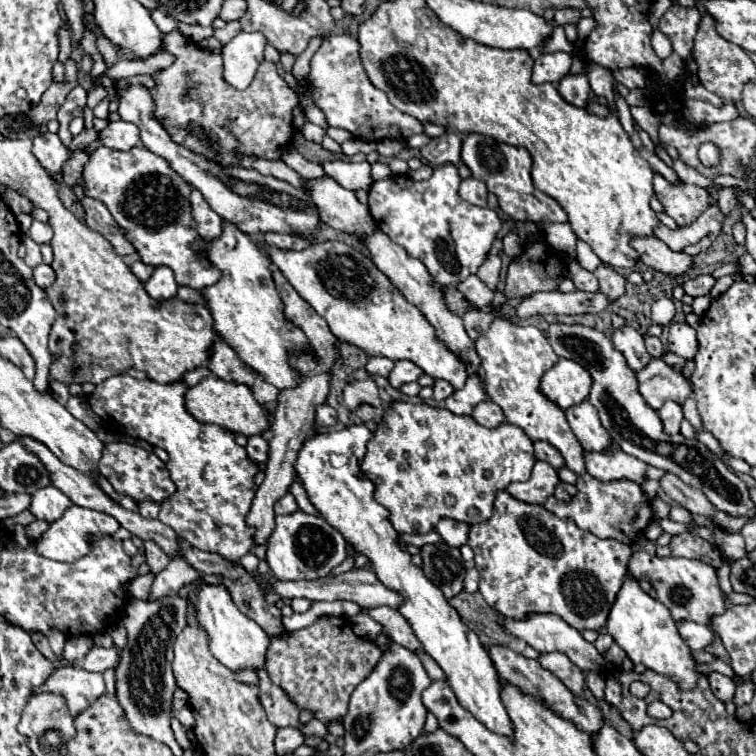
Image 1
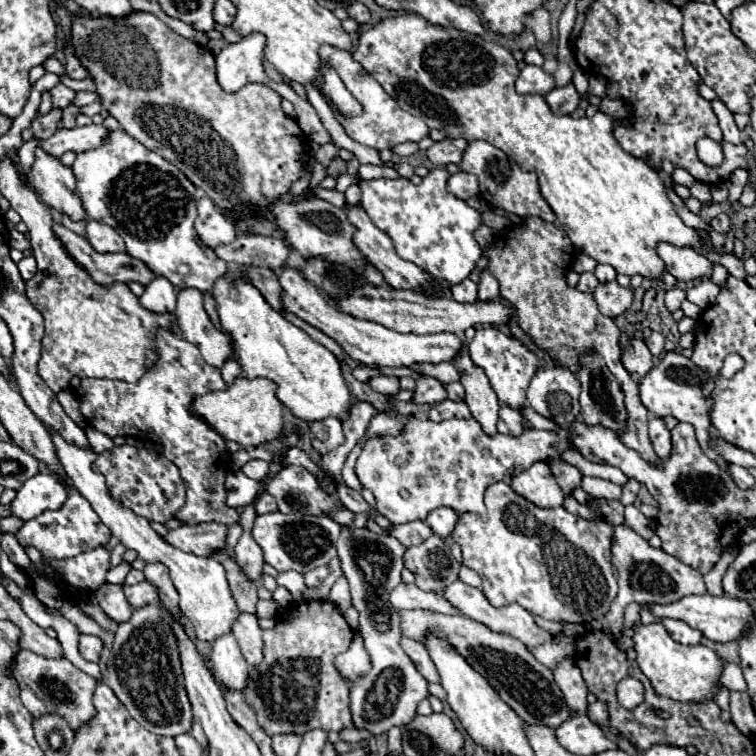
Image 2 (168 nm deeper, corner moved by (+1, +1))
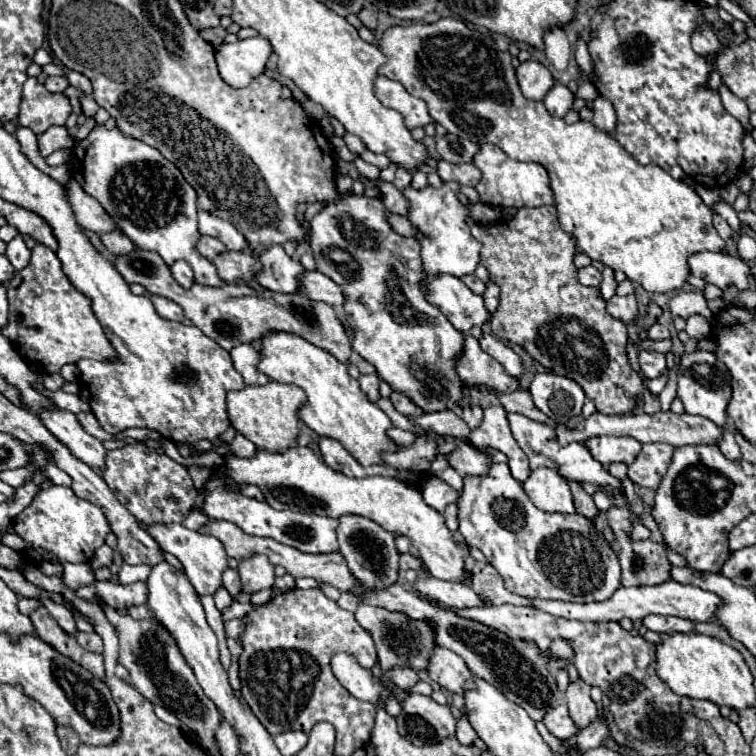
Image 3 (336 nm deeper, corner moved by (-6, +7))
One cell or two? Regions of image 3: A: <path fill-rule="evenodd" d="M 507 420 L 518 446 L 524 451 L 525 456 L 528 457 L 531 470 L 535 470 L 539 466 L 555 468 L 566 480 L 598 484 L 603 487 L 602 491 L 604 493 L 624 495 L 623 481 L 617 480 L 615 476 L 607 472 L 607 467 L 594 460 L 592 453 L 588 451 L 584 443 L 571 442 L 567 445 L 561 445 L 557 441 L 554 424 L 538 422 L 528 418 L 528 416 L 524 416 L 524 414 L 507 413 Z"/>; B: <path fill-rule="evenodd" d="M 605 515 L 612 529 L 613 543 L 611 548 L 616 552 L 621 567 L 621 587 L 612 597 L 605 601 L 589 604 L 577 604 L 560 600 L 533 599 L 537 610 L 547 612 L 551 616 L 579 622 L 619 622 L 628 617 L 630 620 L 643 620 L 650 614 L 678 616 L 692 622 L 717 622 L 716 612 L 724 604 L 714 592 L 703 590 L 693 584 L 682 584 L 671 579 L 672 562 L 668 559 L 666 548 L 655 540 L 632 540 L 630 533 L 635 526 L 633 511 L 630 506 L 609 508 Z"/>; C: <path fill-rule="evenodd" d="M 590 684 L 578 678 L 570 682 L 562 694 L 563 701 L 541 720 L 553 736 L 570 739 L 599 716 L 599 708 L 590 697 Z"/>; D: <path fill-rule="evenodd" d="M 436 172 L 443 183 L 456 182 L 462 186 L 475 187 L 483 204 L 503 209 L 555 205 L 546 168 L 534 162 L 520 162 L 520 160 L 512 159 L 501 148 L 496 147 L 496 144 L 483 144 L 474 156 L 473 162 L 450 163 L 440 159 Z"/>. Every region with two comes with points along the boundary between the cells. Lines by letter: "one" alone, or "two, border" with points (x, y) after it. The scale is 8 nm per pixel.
A: one
B: two, border (671, 579), (657, 585), (621, 586)
C: two, border (562, 701), (565, 703), (573, 721), (581, 728)
D: two, border (473, 162), (481, 172), (476, 186)

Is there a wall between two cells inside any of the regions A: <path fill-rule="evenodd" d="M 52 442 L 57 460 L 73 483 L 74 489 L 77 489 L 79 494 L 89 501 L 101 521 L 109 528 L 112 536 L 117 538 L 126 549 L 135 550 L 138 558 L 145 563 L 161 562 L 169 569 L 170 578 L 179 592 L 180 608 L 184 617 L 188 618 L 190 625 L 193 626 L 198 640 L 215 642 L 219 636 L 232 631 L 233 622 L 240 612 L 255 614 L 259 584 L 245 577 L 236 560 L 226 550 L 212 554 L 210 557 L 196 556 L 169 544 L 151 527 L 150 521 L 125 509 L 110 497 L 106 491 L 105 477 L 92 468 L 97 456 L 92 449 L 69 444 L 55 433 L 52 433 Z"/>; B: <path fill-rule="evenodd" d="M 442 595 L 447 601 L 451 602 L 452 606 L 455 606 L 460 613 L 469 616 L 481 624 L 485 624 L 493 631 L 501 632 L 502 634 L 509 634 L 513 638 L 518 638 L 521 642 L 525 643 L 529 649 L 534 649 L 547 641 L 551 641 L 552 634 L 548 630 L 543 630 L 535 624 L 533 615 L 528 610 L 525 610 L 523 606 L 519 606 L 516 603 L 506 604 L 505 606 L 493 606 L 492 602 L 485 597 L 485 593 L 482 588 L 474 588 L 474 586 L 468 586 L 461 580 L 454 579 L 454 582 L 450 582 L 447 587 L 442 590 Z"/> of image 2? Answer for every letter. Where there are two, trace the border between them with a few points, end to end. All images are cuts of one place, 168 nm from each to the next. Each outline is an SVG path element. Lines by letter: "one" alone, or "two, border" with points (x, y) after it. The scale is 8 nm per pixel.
A: two, border (211, 555), (223, 566), (226, 582), (240, 611)
B: one

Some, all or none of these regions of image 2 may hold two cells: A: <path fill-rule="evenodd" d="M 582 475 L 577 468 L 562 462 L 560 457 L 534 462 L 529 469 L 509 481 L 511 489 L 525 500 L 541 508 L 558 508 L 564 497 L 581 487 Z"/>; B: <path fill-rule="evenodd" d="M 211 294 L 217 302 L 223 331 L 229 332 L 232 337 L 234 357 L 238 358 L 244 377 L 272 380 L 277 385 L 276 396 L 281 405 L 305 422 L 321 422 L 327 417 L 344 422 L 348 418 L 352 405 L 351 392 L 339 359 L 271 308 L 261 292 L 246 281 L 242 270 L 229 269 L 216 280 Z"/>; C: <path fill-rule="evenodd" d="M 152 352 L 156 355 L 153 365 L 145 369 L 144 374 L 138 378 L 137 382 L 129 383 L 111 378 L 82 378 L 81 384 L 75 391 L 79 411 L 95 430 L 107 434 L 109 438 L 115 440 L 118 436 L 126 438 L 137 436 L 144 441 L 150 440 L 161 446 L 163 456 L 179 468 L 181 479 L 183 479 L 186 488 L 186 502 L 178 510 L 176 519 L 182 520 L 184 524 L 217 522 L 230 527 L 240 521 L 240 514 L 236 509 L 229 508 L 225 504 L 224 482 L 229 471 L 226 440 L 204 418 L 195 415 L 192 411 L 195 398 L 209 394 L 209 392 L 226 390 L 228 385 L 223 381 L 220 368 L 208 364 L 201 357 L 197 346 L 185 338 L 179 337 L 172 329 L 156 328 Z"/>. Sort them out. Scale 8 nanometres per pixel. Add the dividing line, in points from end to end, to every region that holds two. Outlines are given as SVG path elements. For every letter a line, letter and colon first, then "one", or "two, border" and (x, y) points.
A: two, border (547, 461), (552, 476), (564, 496)
B: one
C: one

